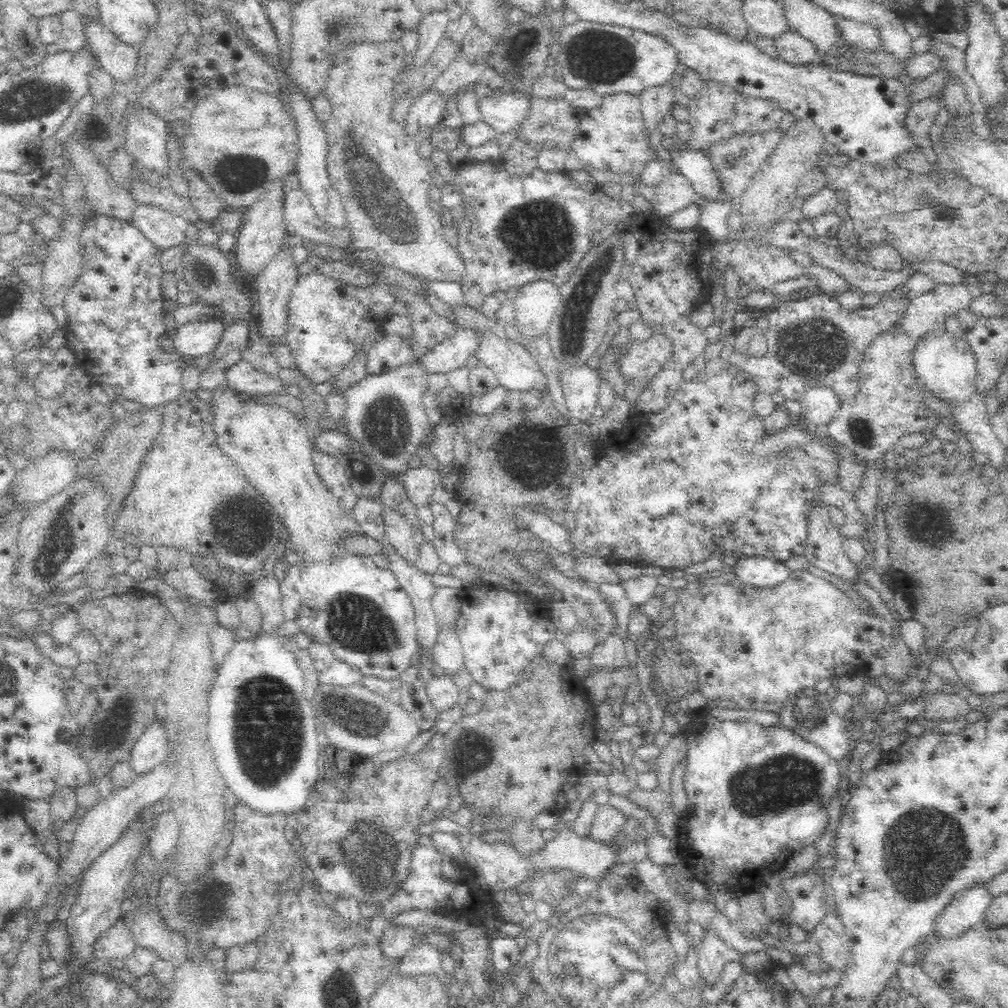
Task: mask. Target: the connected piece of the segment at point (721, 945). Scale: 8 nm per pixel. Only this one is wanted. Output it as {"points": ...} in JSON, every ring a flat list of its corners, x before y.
{"points":[[707,930,704,947,697,952,696,967,698,977,700,977,699,990,716,986,724,966,728,962,739,962,742,958,746,958,746,954,733,951,722,938,714,937]]}

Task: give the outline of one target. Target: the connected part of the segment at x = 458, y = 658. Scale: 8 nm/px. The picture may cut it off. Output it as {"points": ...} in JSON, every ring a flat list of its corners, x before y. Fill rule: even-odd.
{"points":[[454,628,440,629,437,634,438,642,435,642,434,648,431,650,433,662,436,662,449,677,453,677,464,666,460,642,452,630],[446,630,450,630,450,632,446,632]]}

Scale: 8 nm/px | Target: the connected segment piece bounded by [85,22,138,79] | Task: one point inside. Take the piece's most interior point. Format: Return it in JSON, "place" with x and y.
{"place":[119,58]}

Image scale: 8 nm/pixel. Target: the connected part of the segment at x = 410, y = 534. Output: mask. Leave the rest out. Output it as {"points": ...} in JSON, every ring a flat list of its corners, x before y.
{"points":[[386,506,383,507,383,511,388,541,408,562,414,562,414,558,418,558,418,546,412,546,412,540,418,536,415,536,416,532,410,520]]}

